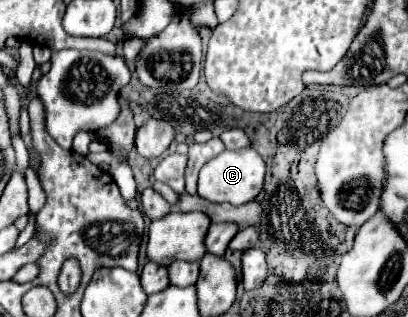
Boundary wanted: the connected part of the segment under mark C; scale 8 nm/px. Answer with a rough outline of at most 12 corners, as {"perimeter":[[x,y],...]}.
{"perimeter":[[226,149],[200,169],[198,195],[242,205],[264,187],[254,149]]}

